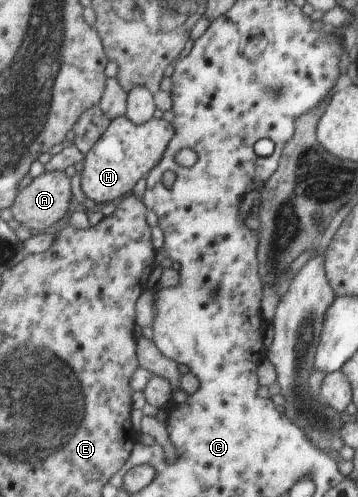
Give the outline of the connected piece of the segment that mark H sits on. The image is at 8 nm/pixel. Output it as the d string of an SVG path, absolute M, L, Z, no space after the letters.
M125 115L111 120L107 131L84 156L81 174L81 189L88 199L95 203L120 201L133 190L165 154L173 139L173 126L164 119L152 119L141 126L135 126Z

